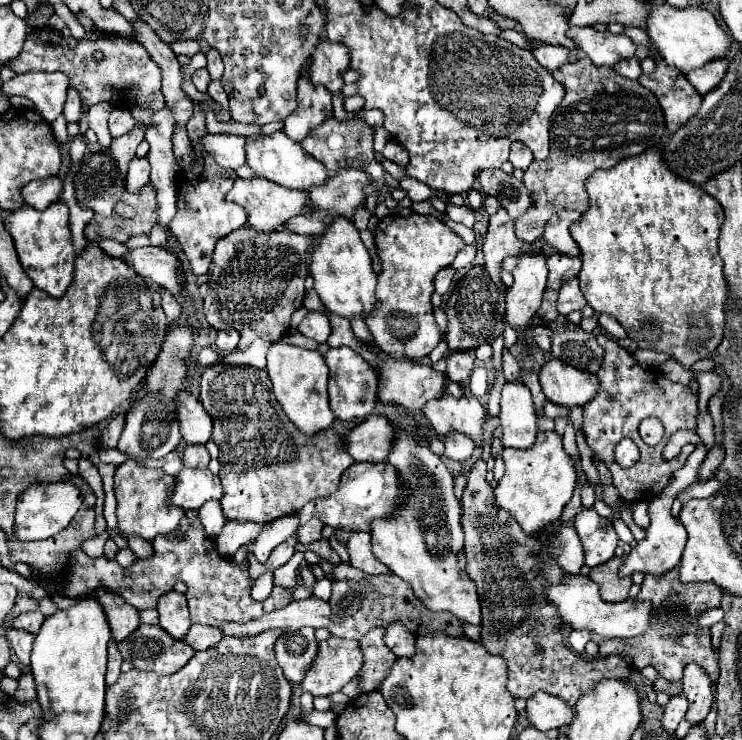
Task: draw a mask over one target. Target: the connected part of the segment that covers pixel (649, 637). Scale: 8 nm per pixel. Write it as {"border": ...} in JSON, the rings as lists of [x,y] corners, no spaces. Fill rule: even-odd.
{"border":[[[677,569],[661,577],[645,575],[637,599],[651,603],[653,627],[649,627],[645,635],[637,635],[631,639],[603,639],[599,643],[599,653],[603,657],[621,655],[629,659],[635,665],[635,669],[651,665],[667,681],[681,681],[683,669],[689,663],[697,663],[715,683],[719,679],[719,659],[715,649],[711,647],[711,629],[701,631],[697,627],[697,615],[701,615],[703,609],[707,609],[709,605],[719,607],[721,595],[723,595],[721,587],[713,587],[711,583],[687,583],[687,585],[681,583]]]}

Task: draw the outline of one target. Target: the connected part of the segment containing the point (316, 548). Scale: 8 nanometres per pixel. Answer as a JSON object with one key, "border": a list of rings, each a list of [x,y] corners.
{"border":[[[319,539],[319,541],[309,543],[309,545],[301,545],[299,543],[297,551],[313,551],[313,553],[317,553],[319,557],[323,557],[323,559],[327,559],[331,563],[341,563],[341,557],[335,553],[335,549],[329,545],[327,539]]]}

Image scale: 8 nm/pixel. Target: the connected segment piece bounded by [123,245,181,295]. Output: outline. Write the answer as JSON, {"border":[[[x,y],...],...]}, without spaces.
{"border":[[[149,245],[143,249],[131,249],[127,255],[123,255],[123,261],[129,263],[139,277],[153,279],[155,283],[163,285],[169,293],[177,295],[181,291],[177,283],[177,257],[165,247]]]}

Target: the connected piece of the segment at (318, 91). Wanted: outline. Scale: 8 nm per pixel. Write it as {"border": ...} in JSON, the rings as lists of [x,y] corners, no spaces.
{"border":[[[305,75],[297,81],[297,111],[285,119],[285,135],[303,141],[331,113],[331,95],[325,87],[313,85]]]}

